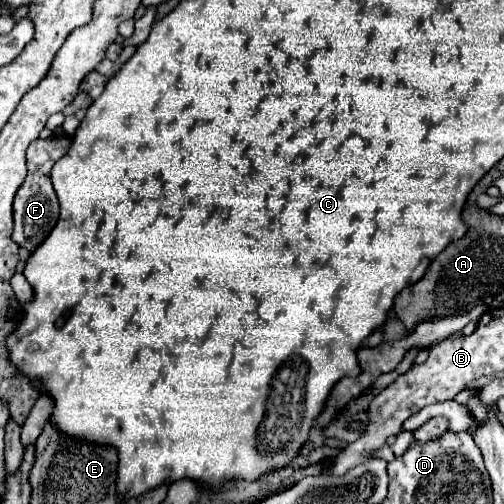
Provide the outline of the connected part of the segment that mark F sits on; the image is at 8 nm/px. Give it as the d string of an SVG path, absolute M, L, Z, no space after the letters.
M59 134L59 136L51 136L47 140L37 138L27 148L27 170L29 170L29 174L15 194L15 202L13 202L15 228L13 228L13 234L11 234L11 238L21 248L25 248L27 252L33 252L49 236L49 232L55 228L55 224L59 220L59 202L57 202L55 190L53 190L49 172L51 172L53 164L61 156L65 156L69 146L71 146L71 138L67 134Z

